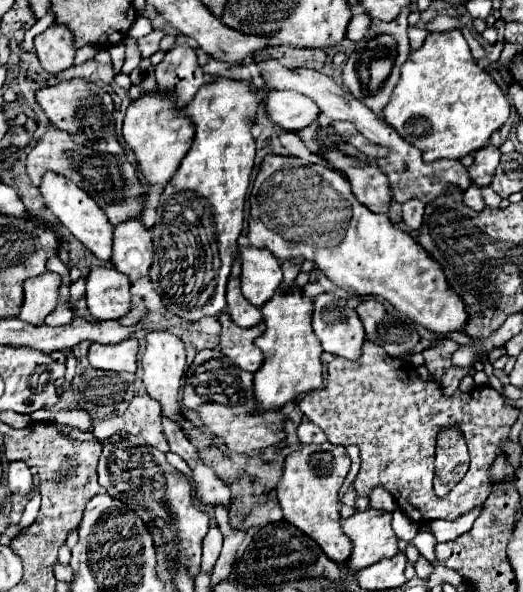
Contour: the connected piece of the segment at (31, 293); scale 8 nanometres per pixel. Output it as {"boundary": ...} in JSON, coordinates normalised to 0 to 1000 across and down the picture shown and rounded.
{"boundary":[[[82,459],[78,466],[55,470],[48,476],[48,510],[33,537],[63,547],[82,547],[86,534],[109,517],[117,466],[101,459]]]}

